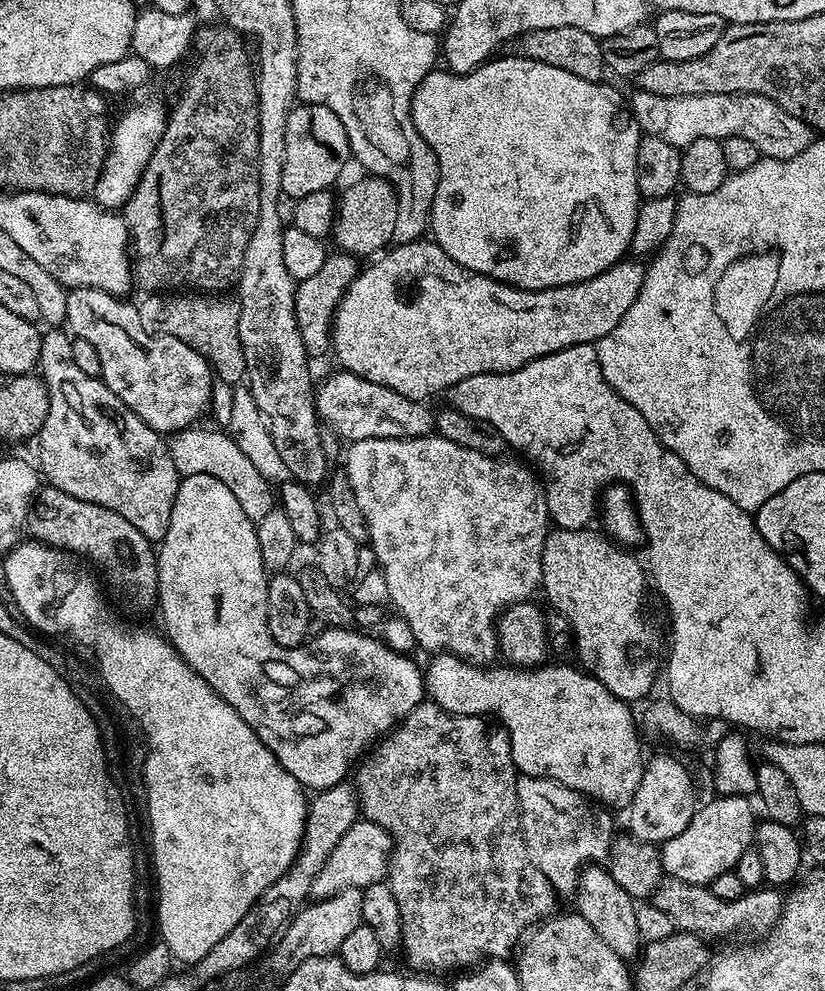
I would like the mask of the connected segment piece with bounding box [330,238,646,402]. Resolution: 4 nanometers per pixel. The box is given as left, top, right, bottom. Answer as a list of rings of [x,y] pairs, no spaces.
[[[421,238],[409,244],[389,247],[383,255],[376,259],[371,261],[373,264],[365,272],[363,269],[354,278],[354,282],[348,287],[338,306],[336,317],[332,320],[331,351],[333,353],[336,351],[337,358],[344,363],[341,365],[347,371],[353,372],[354,375],[366,378],[370,382],[378,382],[382,386],[390,386],[390,390],[398,390],[398,394],[406,394],[406,398],[411,400],[425,402],[431,401],[431,396],[436,396],[439,392],[440,395],[447,393],[448,389],[454,387],[458,382],[462,382],[462,378],[474,378],[478,374],[513,372],[538,358],[554,354],[558,350],[566,350],[570,346],[579,344],[595,344],[596,341],[606,338],[606,334],[610,334],[610,330],[614,330],[614,326],[618,326],[618,322],[622,322],[626,310],[630,310],[630,306],[634,306],[634,302],[642,290],[646,271],[645,265],[639,259],[625,258],[617,260],[614,266],[610,266],[602,274],[598,274],[586,282],[554,286],[546,290],[526,290],[503,284],[494,278],[478,274],[474,270],[466,270],[466,266],[454,262],[454,258],[450,258],[450,254],[446,254],[446,250],[442,250],[442,246],[438,246],[431,238]]]

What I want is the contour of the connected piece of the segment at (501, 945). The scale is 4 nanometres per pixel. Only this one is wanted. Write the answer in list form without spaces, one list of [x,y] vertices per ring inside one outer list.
[[[425,702],[414,710],[410,710],[410,714],[399,721],[396,727],[359,761],[358,767],[355,769],[355,772],[357,771],[356,780],[354,779],[358,808],[363,819],[382,826],[382,830],[386,830],[392,835],[392,855],[388,861],[386,882],[391,886],[394,899],[398,902],[398,914],[402,922],[400,948],[402,953],[404,952],[405,958],[408,959],[409,966],[412,967],[409,969],[420,974],[440,974],[436,972],[452,971],[455,973],[457,970],[471,969],[489,958],[508,958],[508,955],[511,957],[525,933],[533,926],[549,919],[557,911],[556,900],[558,901],[558,893],[552,889],[546,874],[542,874],[542,870],[538,870],[538,866],[530,858],[528,847],[524,844],[524,835],[520,829],[518,790],[516,789],[518,773],[507,731],[488,732],[487,726],[480,721],[483,719],[479,715],[463,714],[464,716],[459,716],[456,712],[447,712],[440,704],[443,703]]]

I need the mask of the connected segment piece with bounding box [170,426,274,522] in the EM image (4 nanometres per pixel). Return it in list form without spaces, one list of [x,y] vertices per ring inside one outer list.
[[[200,427],[183,428],[171,437],[170,455],[176,471],[181,477],[205,472],[218,478],[218,482],[223,482],[234,493],[234,498],[238,498],[242,510],[246,510],[246,518],[254,522],[265,518],[274,506],[273,485],[258,472],[258,468],[246,458],[245,454],[242,454],[242,450],[234,443],[227,431],[215,432],[212,428]]]

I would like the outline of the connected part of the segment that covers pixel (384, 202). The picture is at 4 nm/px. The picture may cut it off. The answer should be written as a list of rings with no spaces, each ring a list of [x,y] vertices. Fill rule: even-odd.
[[[365,175],[365,180],[352,184],[338,200],[336,223],[332,225],[331,239],[336,239],[335,247],[349,256],[371,257],[389,247],[394,231],[396,190],[388,179]]]

